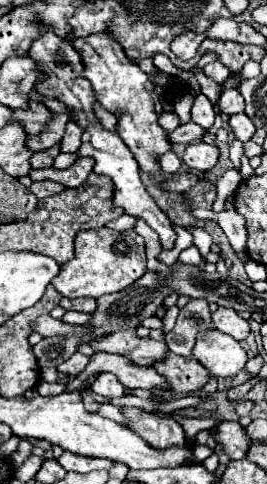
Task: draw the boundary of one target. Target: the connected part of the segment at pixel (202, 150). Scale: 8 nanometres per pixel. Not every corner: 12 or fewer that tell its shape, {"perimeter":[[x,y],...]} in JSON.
{"perimeter":[[206,142],[190,144],[182,160],[198,172],[218,164],[220,150]]}

